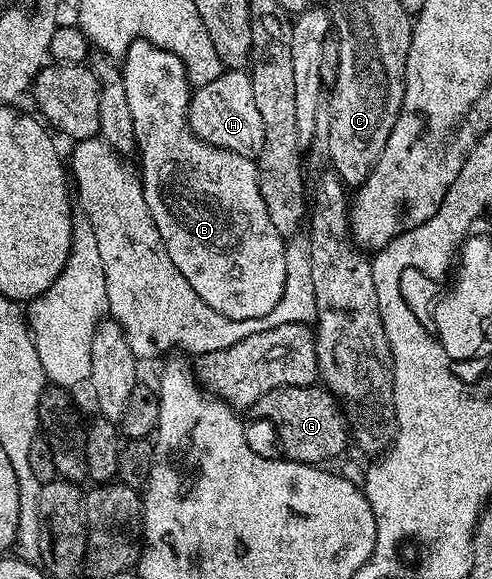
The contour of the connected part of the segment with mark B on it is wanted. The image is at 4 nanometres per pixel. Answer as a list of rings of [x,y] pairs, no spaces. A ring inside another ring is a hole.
[[[143,40],[132,42],[130,48],[122,55],[122,69],[124,83],[126,84],[126,100],[130,104],[130,116],[134,120],[134,136],[136,137],[136,150],[140,154],[140,170],[138,177],[144,188],[144,199],[150,208],[150,212],[156,221],[158,232],[162,236],[162,244],[166,244],[166,252],[170,252],[170,260],[174,260],[174,268],[186,276],[186,284],[214,308],[214,312],[222,312],[230,320],[254,320],[258,316],[266,316],[274,312],[274,304],[282,300],[282,288],[286,284],[286,256],[284,255],[285,239],[280,237],[278,228],[270,224],[270,212],[266,212],[266,204],[262,204],[262,192],[260,191],[260,171],[257,163],[246,156],[238,156],[238,152],[223,150],[217,146],[211,146],[202,141],[188,123],[188,102],[192,99],[192,90],[188,80],[188,69],[174,56],[174,52],[166,52],[154,44]]]

